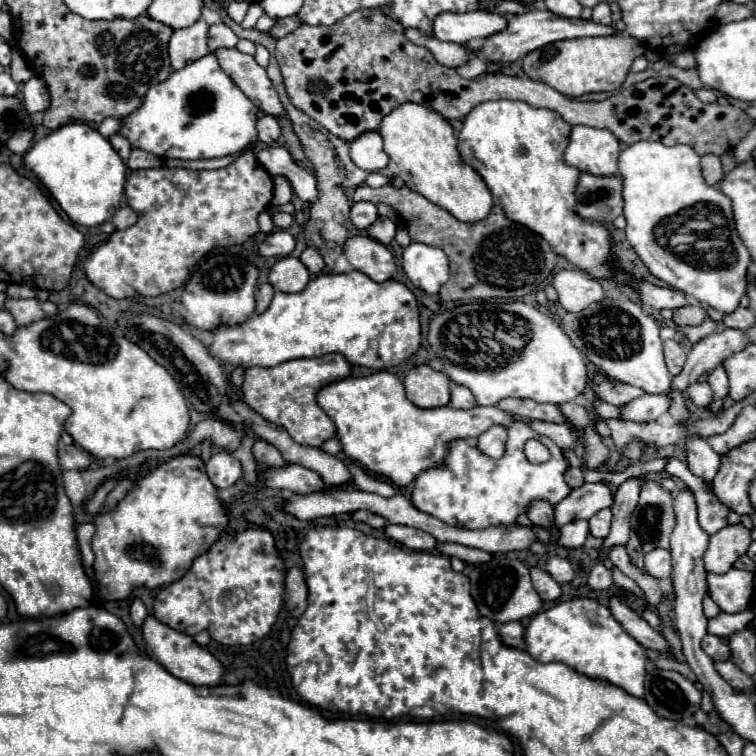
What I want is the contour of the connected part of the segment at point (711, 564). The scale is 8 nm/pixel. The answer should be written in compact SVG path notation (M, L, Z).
M727 524L719 532L709 536L709 546L703 554L707 572L723 574L733 562L747 552L751 544L751 532L743 524Z

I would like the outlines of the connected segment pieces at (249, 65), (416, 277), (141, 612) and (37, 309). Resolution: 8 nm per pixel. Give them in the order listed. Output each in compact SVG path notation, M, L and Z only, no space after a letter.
M219 48L213 52L219 60L223 72L267 114L283 116L285 110L277 98L271 80L253 56L239 52L237 48Z
M411 242L403 250L403 270L413 286L427 294L437 294L449 280L449 258L437 246Z
M131 598L131 604L129 604L129 612L131 612L131 620L135 626L141 626L145 616L147 616L147 610L145 610L145 604L141 602L141 598Z
M7 298L5 310L13 314L17 326L25 326L33 320L39 320L41 316L53 316L53 312L57 312L57 306L49 300L39 302L37 298Z

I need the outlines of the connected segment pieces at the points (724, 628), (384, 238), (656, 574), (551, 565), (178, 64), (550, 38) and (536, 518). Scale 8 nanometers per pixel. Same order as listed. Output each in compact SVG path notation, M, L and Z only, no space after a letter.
M743 610L743 612L737 612L737 614L725 614L723 612L717 618L709 620L707 632L715 634L715 636L729 636L733 632L743 630L751 618L753 618L751 610Z
M379 216L379 218L371 224L369 234L371 234L375 240L379 240L381 244L387 246L387 244L395 238L395 230L397 230L397 226L395 226L395 222L393 222L391 218Z
M655 548L653 552L645 554L645 572L653 578L669 578L671 576L671 554L663 548Z
M551 556L545 564L545 570L559 582L559 584L565 584L565 582L571 582L575 578L575 570L571 566L571 562L567 558L561 558L561 556Z
M197 20L197 24L189 28L175 30L169 40L169 60L173 70L181 70L183 66L203 58L209 54L209 24L205 20Z
M529 10L521 16L511 16L509 26L505 32L497 32L485 40L485 46L481 52L487 56L489 62L495 64L505 64L505 62L515 62L517 58L545 46L557 40L569 40L569 38L583 38L583 36L611 36L617 30L613 26L603 26L593 20L583 20L583 18L565 18L559 14L553 14L549 10Z
M533 502L529 512L527 512L529 520L535 524L535 526L541 526L545 528L549 534L551 534L551 544L553 546L559 546L559 526L553 524L553 506L547 504L547 502Z

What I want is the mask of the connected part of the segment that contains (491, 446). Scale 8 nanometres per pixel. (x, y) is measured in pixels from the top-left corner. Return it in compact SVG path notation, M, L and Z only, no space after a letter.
M495 424L477 438L477 448L491 458L501 458L505 452L505 440L507 440L507 428Z

